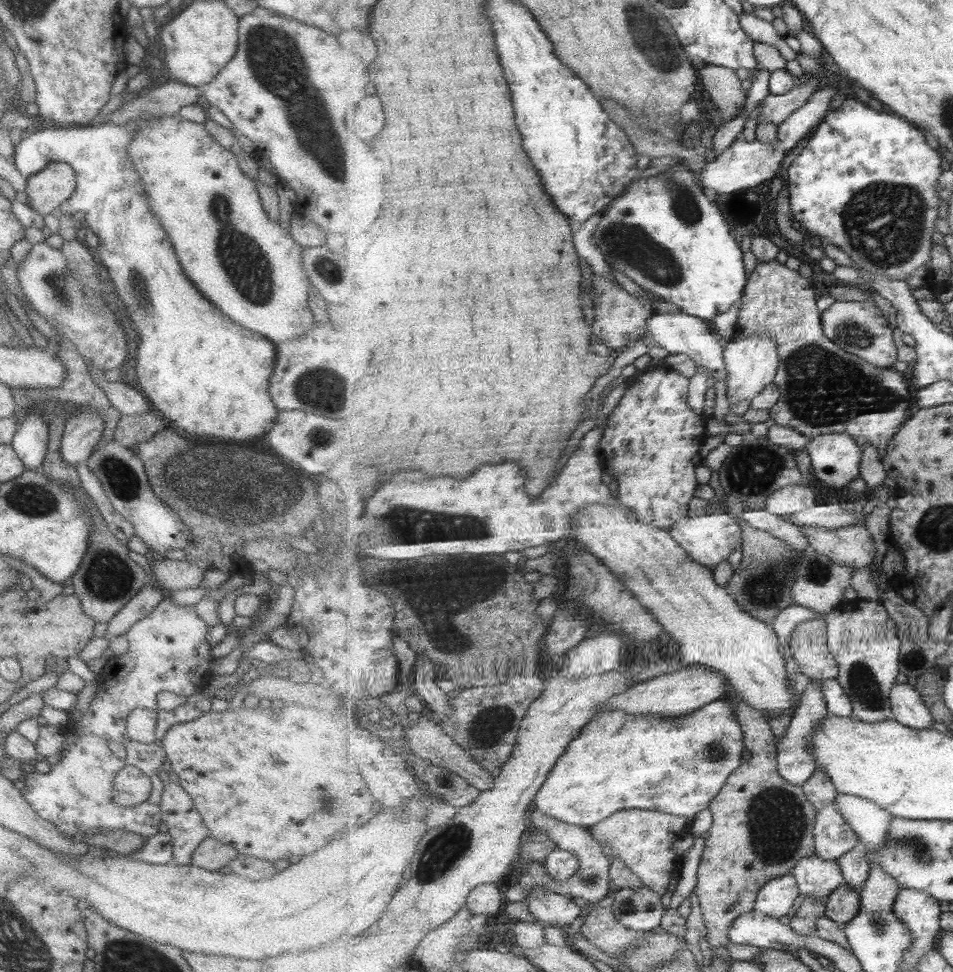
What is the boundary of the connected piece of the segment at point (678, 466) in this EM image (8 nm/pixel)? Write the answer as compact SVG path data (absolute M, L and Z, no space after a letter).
M650 366L642 371L642 375L634 382L632 386L628 388L626 396L622 398L622 404L620 408L614 410L614 414L608 416L608 426L604 430L604 438L600 442L600 449L602 449L602 463L604 463L604 470L610 474L611 477L615 477L619 482L619 500L620 504L632 508L636 512L636 516L640 516L641 520L646 524L654 524L658 528L672 529L674 524L678 524L680 520L684 520L690 516L690 502L696 498L696 490L700 486L701 481L697 478L698 464L701 462L699 459L700 450L702 446L706 444L708 440L708 417L702 414L698 414L692 405L690 404L691 393L691 378L684 376L683 374L675 371L670 366L668 368L651 368Z

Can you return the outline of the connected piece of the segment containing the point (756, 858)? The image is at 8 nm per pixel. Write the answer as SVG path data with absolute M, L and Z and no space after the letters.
M745 701L737 704L738 720L745 728L747 750L752 753L748 763L743 763L726 782L722 792L711 807L714 815L713 826L709 830L710 837L698 871L698 884L694 892L701 902L706 925L708 925L708 940L710 949L726 945L732 941L730 931L734 921L757 908L760 891L774 878L793 872L800 860L817 854L815 832L819 811L809 799L805 788L792 784L781 775L779 768L779 739L774 727L767 720L763 711L753 708Z

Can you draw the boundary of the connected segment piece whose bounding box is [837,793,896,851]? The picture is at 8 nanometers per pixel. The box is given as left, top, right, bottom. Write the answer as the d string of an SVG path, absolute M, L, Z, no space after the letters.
M839 793L837 804L844 817L860 835L860 842L866 850L880 851L886 845L886 837L896 817L873 800L864 796Z

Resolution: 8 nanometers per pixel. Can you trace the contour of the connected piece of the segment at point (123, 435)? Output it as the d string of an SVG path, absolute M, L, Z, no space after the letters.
M155 411L142 416L122 415L113 440L118 440L122 446L134 448L138 443L152 438L158 431L168 427L167 420Z

